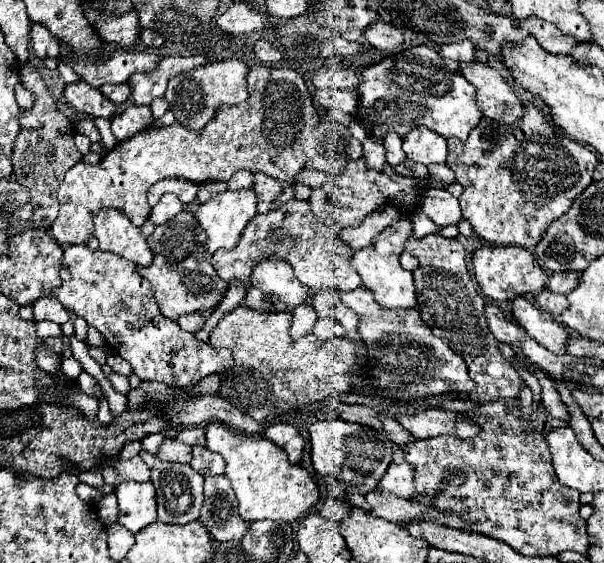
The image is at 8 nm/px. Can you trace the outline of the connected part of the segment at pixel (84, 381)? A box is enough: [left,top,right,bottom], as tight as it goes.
[77,371,102,399]

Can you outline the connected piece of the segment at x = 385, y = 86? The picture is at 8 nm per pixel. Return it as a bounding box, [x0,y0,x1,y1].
[356,45,482,141]

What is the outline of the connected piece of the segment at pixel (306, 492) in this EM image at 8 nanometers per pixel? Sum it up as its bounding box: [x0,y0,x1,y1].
[206,423,320,521]

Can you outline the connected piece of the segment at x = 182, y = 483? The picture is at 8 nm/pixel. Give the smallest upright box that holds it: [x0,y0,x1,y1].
[140,451,204,525]

